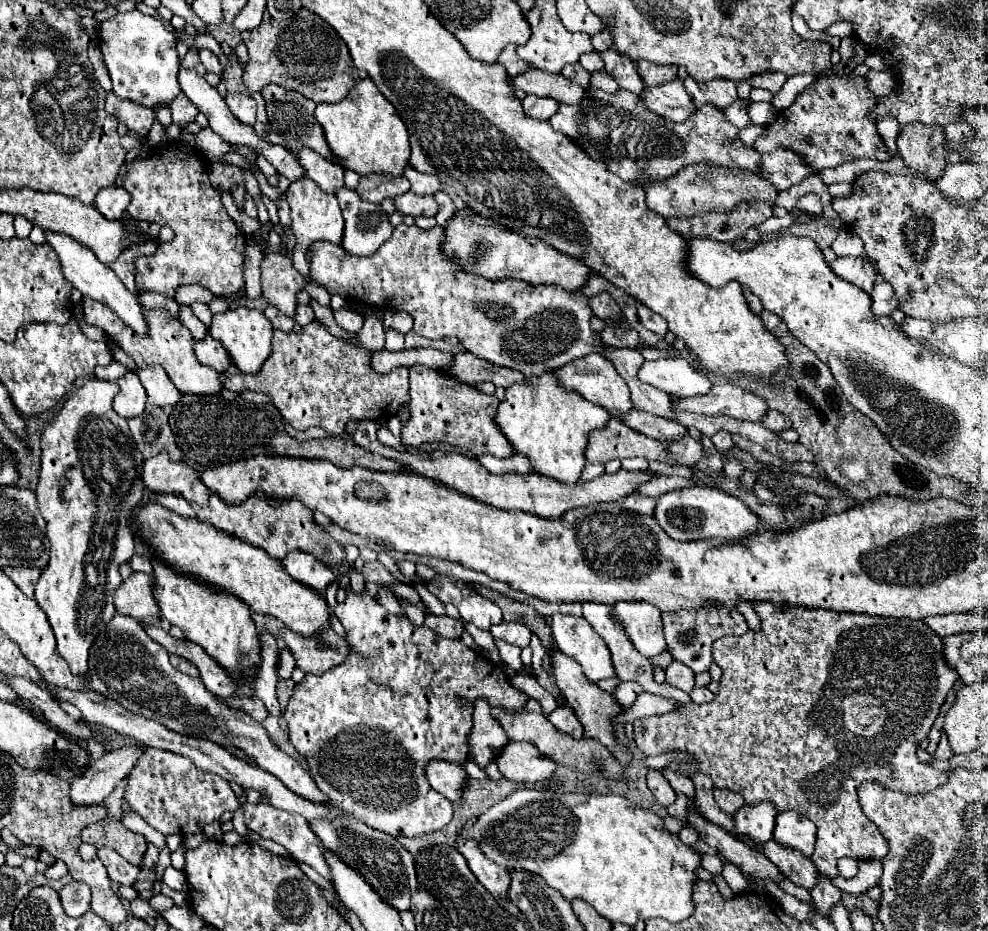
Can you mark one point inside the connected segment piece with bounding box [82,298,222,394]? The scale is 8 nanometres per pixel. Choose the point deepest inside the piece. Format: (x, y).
(169, 343)

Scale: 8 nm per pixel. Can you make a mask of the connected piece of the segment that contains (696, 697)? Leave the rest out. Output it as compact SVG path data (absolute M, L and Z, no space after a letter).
M694 688L692 692L690 692L690 698L692 698L692 702L696 702L696 704L708 704L708 702L712 702L712 698L714 698L714 694L708 690L708 688Z

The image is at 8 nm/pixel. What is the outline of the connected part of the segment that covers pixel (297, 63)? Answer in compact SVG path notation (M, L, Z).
M302 8L296 16L284 22L276 22L274 18L264 20L256 30L242 32L242 40L246 42L248 56L250 56L250 62L244 66L244 84L248 86L250 92L260 92L266 84L278 84L278 86L284 86L286 90L296 90L304 94L316 104L340 102L358 80L368 76L362 70L356 70L356 66L352 64L350 52L344 40L336 34L336 30L328 22L324 22L320 16L316 16L314 12L306 8Z

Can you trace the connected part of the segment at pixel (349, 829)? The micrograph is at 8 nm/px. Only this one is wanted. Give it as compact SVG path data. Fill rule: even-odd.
M344 814L336 818L334 822L328 820L316 820L310 824L314 834L322 840L322 844L336 852L344 862L348 862L352 868L356 868L366 882L374 886L374 890L380 894L382 900L386 900L396 910L408 910L410 908L410 894L418 888L416 880L416 868L412 856L392 838L390 834L384 834L380 830L372 830L352 814Z

